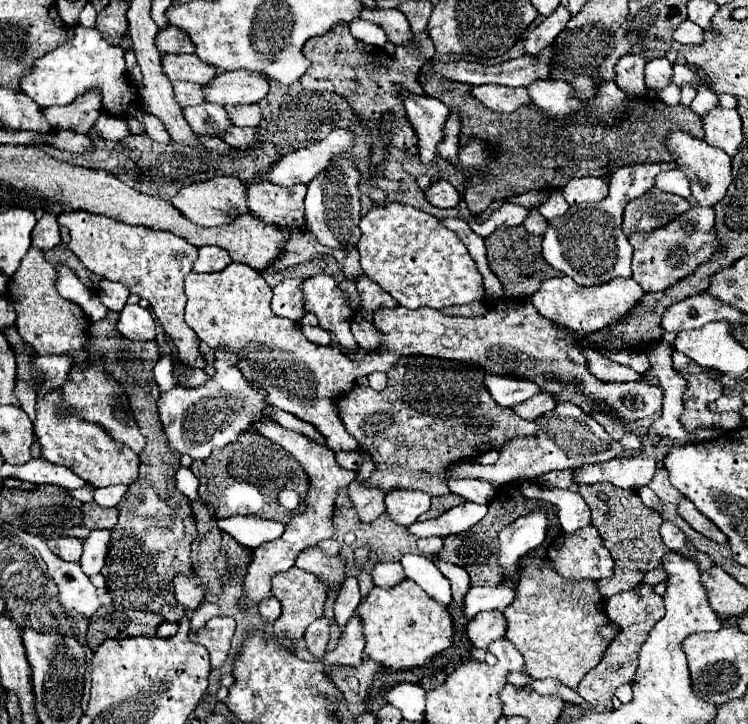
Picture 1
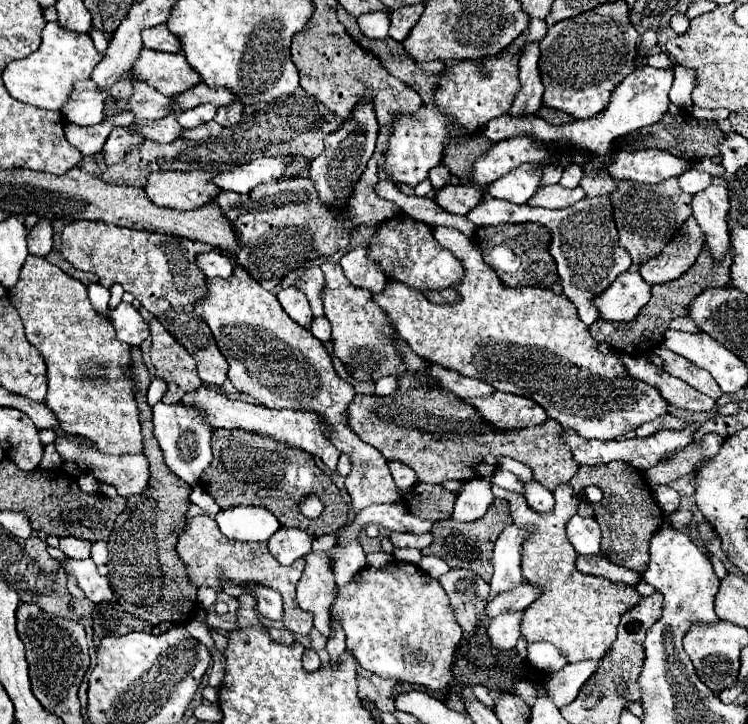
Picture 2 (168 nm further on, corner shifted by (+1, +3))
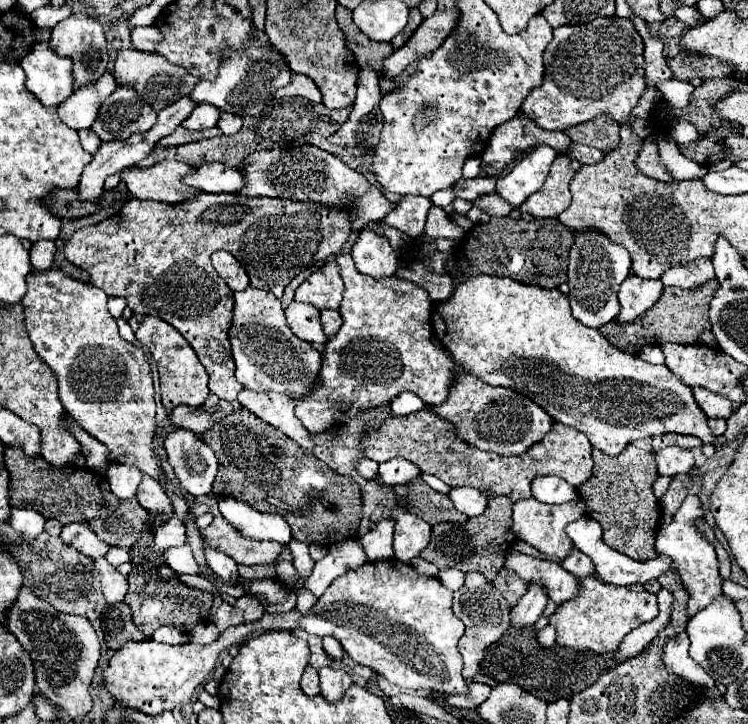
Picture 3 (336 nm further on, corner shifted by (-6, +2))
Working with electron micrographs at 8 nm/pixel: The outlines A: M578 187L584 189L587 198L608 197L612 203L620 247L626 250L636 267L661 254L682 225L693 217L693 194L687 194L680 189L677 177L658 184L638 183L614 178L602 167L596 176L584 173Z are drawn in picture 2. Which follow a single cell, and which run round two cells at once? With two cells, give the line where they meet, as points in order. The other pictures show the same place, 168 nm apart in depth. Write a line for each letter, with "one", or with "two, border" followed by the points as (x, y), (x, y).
A: one

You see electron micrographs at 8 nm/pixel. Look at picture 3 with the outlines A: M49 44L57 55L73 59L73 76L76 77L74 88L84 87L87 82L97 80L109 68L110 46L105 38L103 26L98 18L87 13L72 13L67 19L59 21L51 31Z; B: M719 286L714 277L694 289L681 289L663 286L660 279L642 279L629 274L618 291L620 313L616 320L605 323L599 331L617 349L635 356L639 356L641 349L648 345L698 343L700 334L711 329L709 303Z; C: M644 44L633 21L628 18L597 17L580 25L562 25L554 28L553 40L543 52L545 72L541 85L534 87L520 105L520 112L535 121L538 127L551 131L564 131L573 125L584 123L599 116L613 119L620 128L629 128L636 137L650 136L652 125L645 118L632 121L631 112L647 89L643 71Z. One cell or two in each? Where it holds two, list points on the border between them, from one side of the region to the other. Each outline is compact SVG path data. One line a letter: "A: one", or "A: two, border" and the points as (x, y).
A: one
B: two, border (664, 286), (656, 301), (639, 316), (627, 322), (615, 320)
C: one

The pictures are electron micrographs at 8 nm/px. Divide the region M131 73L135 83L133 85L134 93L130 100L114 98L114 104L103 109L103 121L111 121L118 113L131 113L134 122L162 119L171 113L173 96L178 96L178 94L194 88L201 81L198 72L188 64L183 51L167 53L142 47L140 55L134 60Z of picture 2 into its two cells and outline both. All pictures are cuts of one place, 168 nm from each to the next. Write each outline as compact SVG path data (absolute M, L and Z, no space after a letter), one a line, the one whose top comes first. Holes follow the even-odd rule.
M142 47L131 73L135 81L141 81L168 97L178 96L201 81L183 51L167 53Z
M135 81L133 86L134 93L130 100L114 98L114 104L103 109L103 121L111 121L118 113L131 113L134 122L159 120L171 113L173 97L163 95L141 81Z

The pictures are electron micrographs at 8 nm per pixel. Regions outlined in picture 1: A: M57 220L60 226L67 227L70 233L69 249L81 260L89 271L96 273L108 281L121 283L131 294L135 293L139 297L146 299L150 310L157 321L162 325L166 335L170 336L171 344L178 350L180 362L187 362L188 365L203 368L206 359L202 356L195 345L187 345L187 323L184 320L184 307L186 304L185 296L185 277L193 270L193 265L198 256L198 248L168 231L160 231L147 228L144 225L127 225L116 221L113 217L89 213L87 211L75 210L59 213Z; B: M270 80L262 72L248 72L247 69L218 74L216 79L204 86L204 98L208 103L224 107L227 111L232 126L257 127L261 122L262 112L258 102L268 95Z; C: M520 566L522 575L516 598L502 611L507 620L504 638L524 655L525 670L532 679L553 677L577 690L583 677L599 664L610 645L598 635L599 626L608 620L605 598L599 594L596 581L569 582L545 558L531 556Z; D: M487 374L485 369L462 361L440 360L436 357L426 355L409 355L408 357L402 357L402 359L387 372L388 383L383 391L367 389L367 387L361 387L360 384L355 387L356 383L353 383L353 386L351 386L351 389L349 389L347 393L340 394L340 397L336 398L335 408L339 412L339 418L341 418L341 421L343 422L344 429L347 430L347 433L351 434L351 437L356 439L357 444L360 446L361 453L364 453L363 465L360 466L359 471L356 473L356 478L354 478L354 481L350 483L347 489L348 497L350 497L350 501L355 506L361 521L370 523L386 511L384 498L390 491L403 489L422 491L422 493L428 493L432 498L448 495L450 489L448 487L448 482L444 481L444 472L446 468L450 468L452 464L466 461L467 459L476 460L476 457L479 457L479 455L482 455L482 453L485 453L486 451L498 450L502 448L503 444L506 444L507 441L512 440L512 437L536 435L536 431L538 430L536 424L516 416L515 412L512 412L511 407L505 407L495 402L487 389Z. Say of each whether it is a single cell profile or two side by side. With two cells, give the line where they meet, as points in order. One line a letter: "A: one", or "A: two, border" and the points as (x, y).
A: one
B: two, border (257, 103), (227, 104), (224, 107)
C: one
D: two, border (364, 454), (372, 460), (375, 466), (365, 482), (386, 493)

